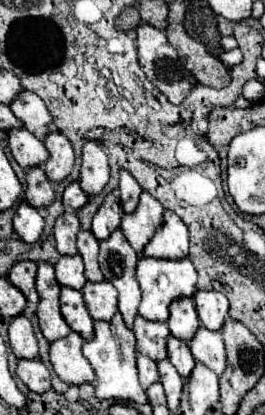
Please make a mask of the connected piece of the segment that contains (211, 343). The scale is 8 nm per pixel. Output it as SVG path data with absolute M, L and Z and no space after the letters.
M199 327L195 337L189 339L187 345L189 345L195 361L207 365L217 375L223 373L223 369L225 369L225 347L223 347L223 337L219 331L209 331L205 327Z

